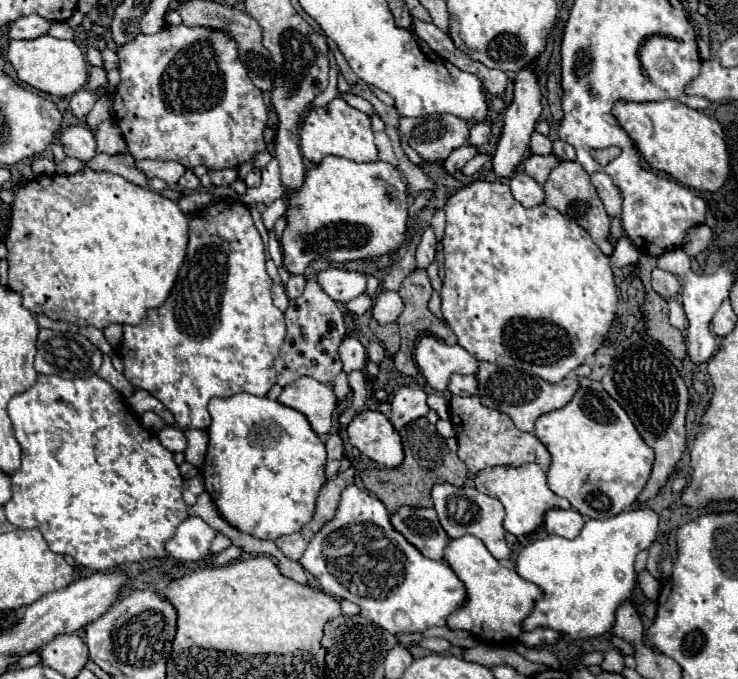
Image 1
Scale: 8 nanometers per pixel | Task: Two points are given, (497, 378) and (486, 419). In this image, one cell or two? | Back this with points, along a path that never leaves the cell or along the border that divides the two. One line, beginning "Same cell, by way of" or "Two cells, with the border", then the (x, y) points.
Two cells, with the border (477, 395), (481, 397), (481, 403), (484, 406), (507, 414), (516, 425), (516, 428), (519, 428), (522, 432), (533, 433)

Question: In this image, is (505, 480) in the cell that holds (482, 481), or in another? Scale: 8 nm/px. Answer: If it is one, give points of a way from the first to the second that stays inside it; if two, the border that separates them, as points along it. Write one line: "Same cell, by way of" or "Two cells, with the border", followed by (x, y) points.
Same cell, by way of (493, 476)

